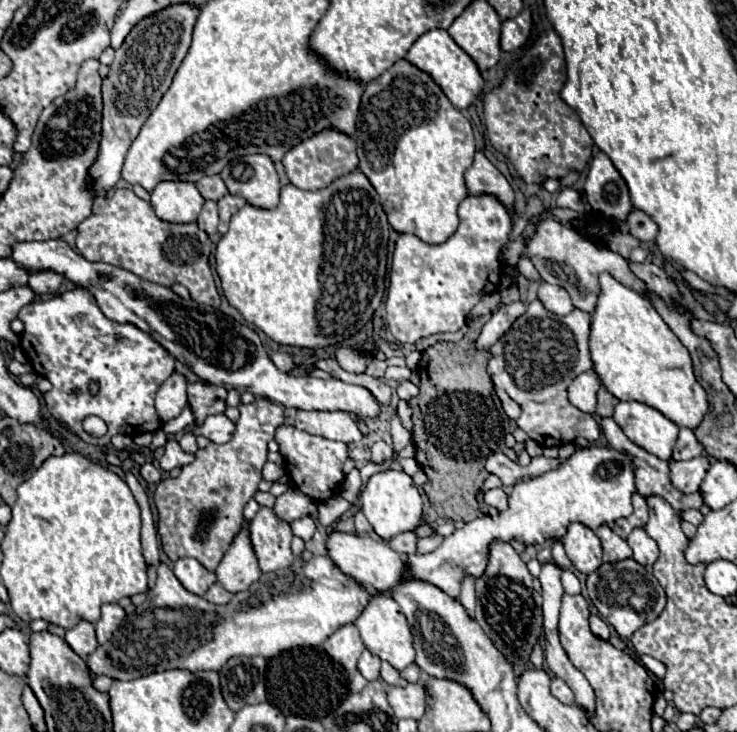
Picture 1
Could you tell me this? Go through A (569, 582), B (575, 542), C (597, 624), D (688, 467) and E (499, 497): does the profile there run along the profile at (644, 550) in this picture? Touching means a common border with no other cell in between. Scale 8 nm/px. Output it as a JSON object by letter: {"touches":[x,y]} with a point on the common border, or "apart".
{"A":"apart","B":"apart","C":"apart","D":"apart","E":"apart"}

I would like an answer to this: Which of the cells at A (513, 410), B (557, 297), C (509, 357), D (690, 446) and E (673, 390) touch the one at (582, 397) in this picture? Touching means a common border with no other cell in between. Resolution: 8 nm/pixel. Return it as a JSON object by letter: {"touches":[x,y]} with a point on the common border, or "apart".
{"A":"apart","B":"apart","C":{"touches":[569,398]},"D":"apart","E":{"touches":[597,375]}}

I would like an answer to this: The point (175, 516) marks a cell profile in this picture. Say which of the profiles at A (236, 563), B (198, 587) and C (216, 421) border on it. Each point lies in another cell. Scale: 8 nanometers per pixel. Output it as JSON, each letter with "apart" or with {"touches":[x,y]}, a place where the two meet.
{"A":{"touches":[229,547]},"B":{"touches":[197,561]},"C":{"touches":[229,440]}}

